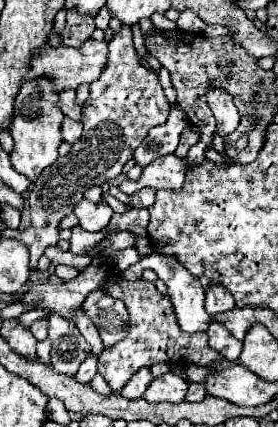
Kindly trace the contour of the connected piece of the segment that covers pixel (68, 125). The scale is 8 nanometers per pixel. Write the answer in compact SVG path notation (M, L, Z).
M64 117L62 133L64 133L64 141L74 145L80 139L80 135L82 135L82 121L72 121L72 119Z

